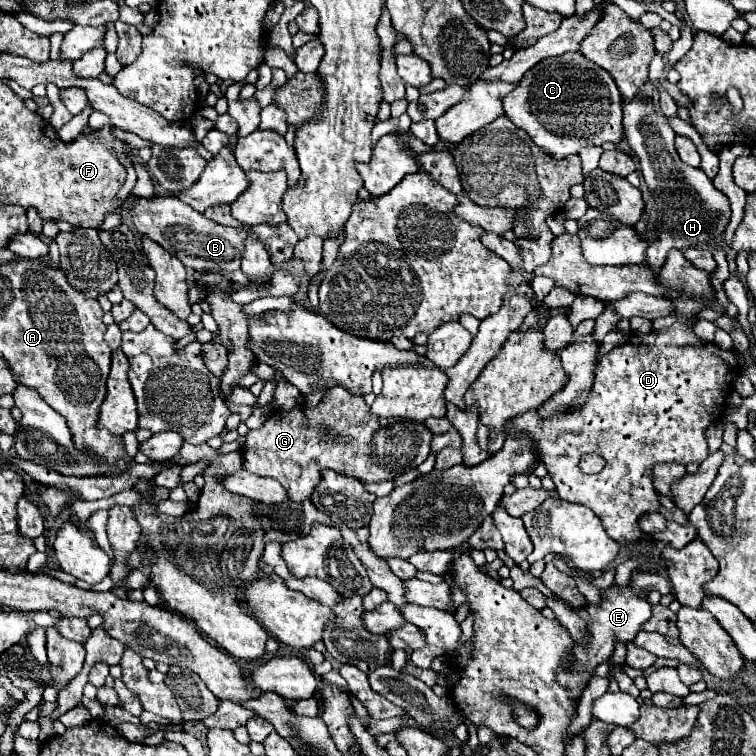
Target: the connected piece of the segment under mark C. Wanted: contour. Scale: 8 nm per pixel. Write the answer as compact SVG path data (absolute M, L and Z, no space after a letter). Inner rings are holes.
M567 52L563 56L541 60L523 76L517 88L503 98L507 118L517 128L523 128L531 136L531 140L545 150L545 154L553 154L553 158L567 158L571 154L577 154L585 146L603 146L605 142L619 144L623 140L621 106L621 92L611 74L599 68L595 62L587 60L581 52Z

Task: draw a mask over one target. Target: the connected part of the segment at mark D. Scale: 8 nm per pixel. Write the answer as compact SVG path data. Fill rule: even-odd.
M671 250L659 272L659 282L677 290L685 290L685 298L673 300L675 312L671 316L653 320L651 334L633 334L631 342L615 346L611 352L599 358L595 370L595 384L583 406L573 408L565 414L555 414L553 418L539 418L537 410L531 410L529 414L521 414L521 418L509 422L509 436L527 436L535 442L535 452L539 460L545 464L551 480L555 482L557 496L561 500L577 502L591 508L603 522L607 534L623 548L627 548L633 558L645 554L645 540L641 540L643 532L639 528L639 518L647 512L657 512L661 508L661 504L657 502L659 494L655 492L651 482L653 464L701 464L709 456L705 430L723 414L733 372L737 372L739 366L739 356L735 352L727 352L715 344L701 342L693 334L693 326L689 324L691 318L707 306L705 296L713 292L709 284L711 276L713 274L707 274L705 270L691 266L683 258L681 250ZM587 452L605 458L605 468L599 474L587 476L579 470L579 460Z

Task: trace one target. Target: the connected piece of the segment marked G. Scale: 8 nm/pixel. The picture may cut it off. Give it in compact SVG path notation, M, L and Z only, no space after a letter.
M335 386L327 390L321 404L315 408L293 408L289 412L273 410L269 420L259 430L251 430L247 434L243 448L243 468L259 476L275 478L287 490L289 500L301 502L311 496L313 488L319 484L319 472L325 468L353 476L365 484L393 480L395 476L417 468L429 456L431 440L433 434L425 424L401 418L379 418L369 410L363 396L353 396L345 388Z

